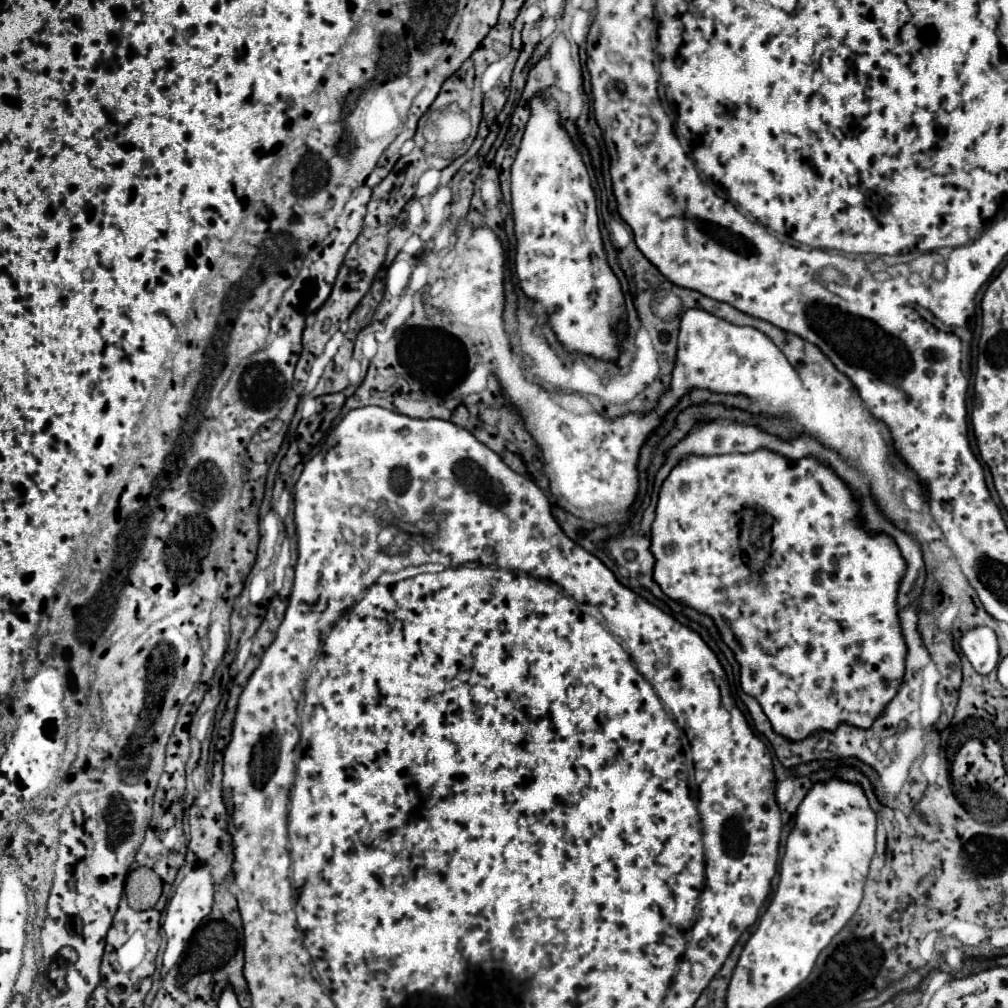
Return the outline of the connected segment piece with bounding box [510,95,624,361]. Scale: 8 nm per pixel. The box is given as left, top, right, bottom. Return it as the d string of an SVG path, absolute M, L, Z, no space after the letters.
M536 95L530 109L532 115L510 179L518 243L516 275L522 291L548 311L550 325L568 351L614 361L620 349L612 327L624 317L624 299L620 283L606 263L590 177L578 149L558 123L556 107Z

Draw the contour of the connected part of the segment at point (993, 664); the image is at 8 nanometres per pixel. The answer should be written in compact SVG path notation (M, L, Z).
M976 627L964 633L960 639L960 647L980 675L992 673L1000 663L998 639L990 627Z

